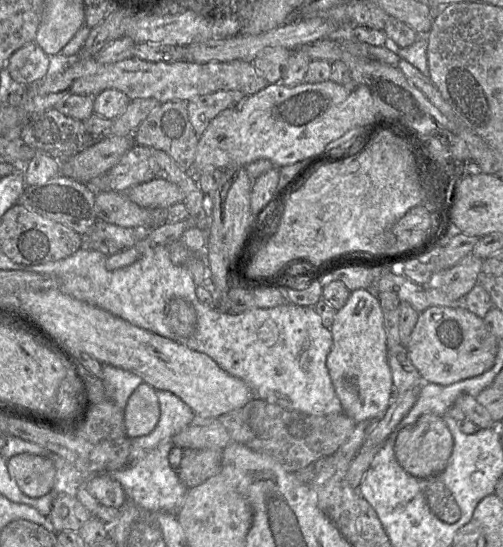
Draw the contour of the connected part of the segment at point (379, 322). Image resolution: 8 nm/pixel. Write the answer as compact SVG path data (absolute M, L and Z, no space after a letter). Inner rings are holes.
M372 289L351 291L346 304L337 310L330 331L333 344L326 366L343 411L356 423L382 418L393 398L394 386L383 313L376 293Z

